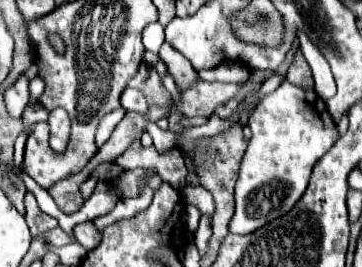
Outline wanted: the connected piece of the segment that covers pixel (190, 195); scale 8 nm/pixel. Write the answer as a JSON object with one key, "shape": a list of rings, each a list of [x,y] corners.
{"shape":[[[187,185],[187,187],[181,191],[181,197],[183,197],[183,203],[195,205],[203,215],[213,217],[215,201],[213,201],[213,195],[211,195],[205,187],[201,187],[201,185],[197,185],[197,187],[189,187],[189,185]]]}

